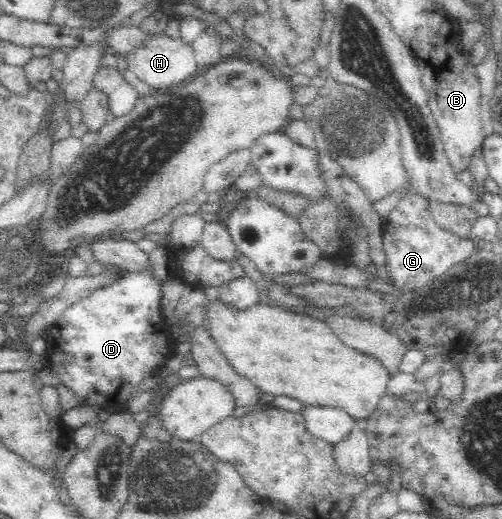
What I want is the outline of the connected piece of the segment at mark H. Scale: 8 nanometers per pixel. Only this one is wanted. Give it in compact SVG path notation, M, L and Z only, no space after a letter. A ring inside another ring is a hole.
M165 34L149 37L140 47L126 53L125 59L129 70L135 73L140 81L157 91L165 91L173 85L191 82L202 71L197 65L192 45Z

